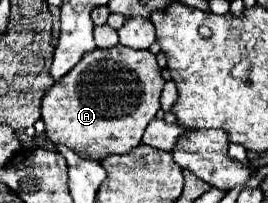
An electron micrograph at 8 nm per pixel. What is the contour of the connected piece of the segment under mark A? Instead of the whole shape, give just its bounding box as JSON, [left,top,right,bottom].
[41,45,163,159]

